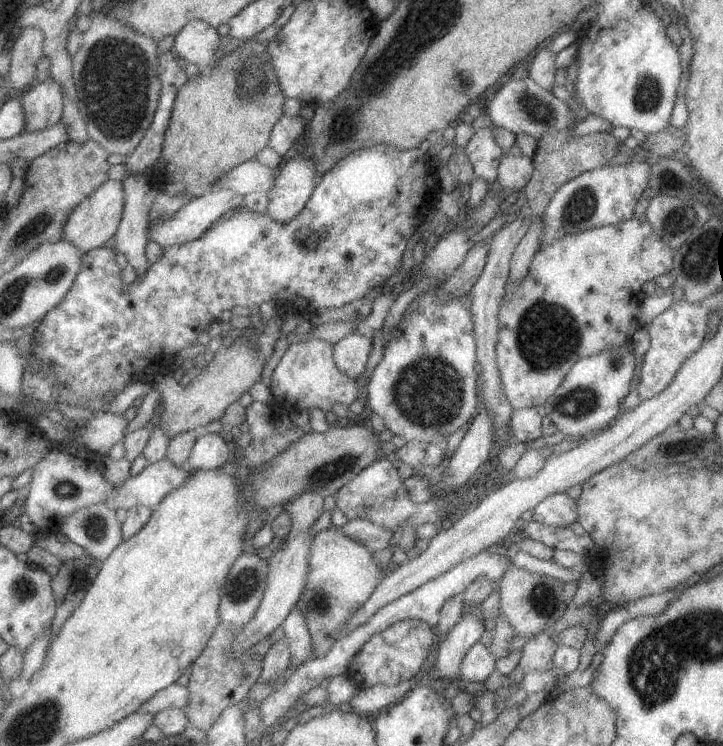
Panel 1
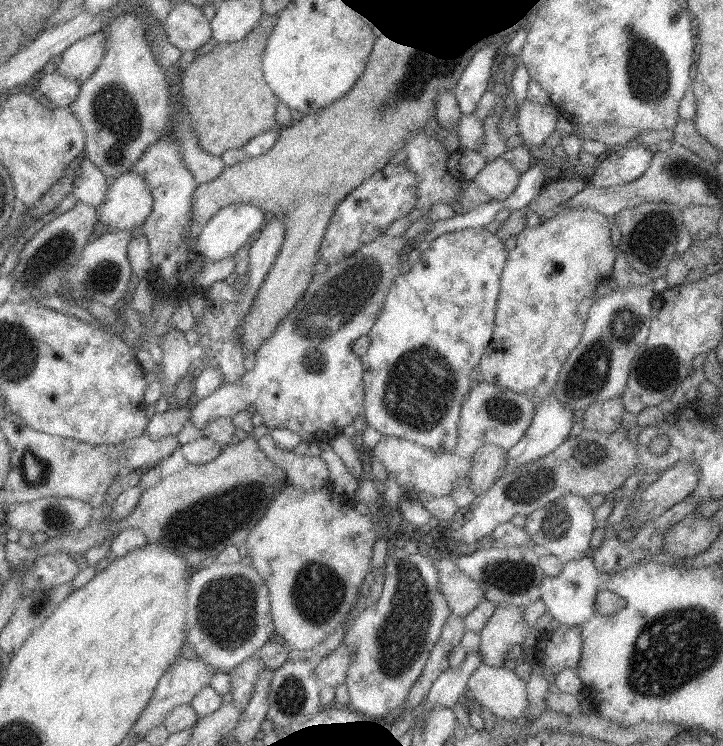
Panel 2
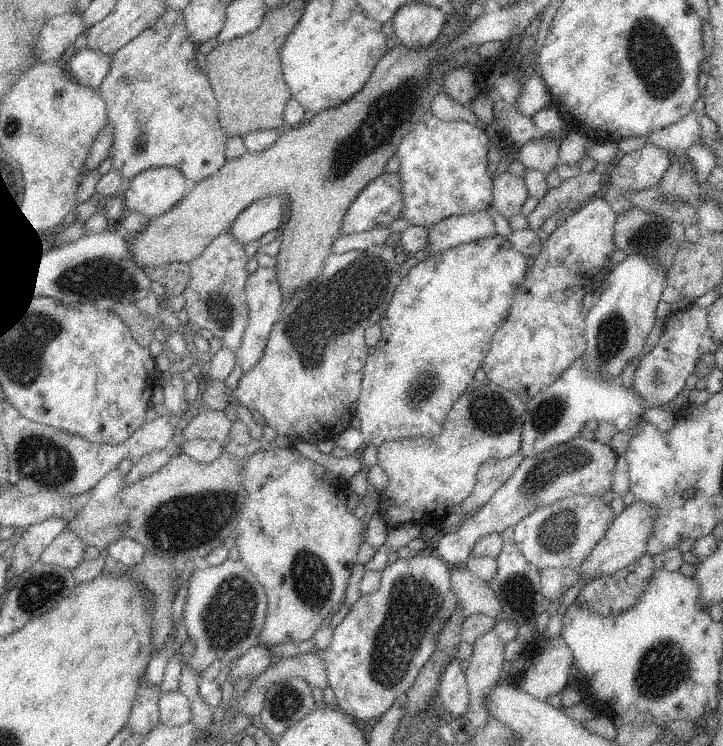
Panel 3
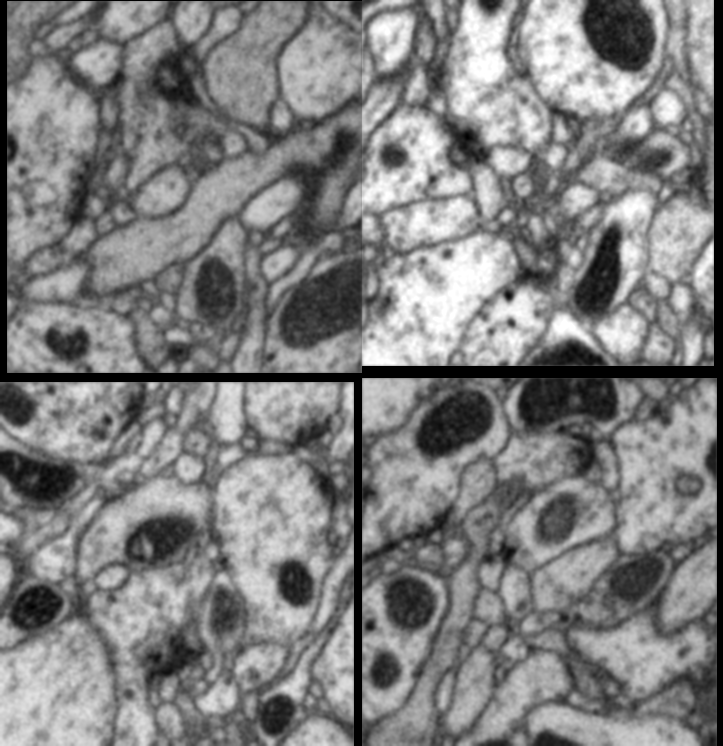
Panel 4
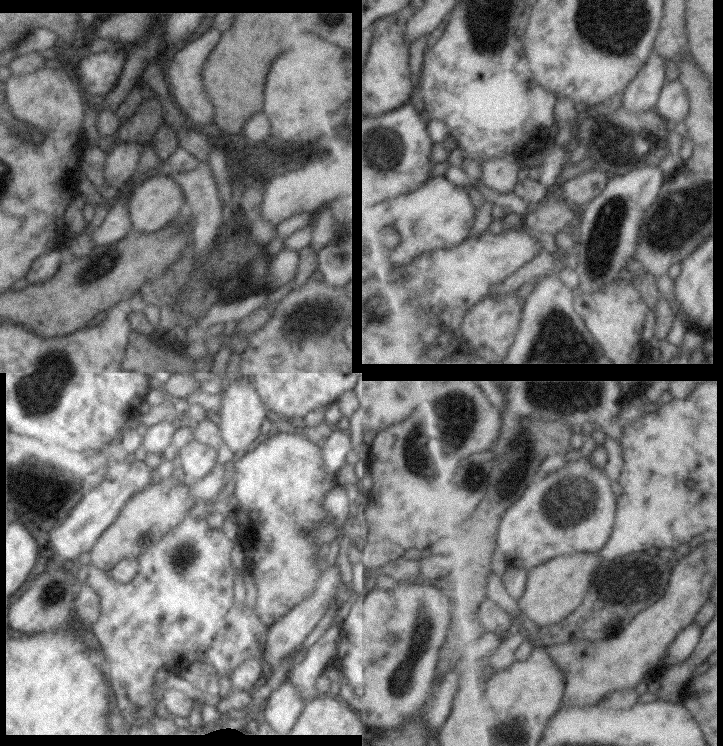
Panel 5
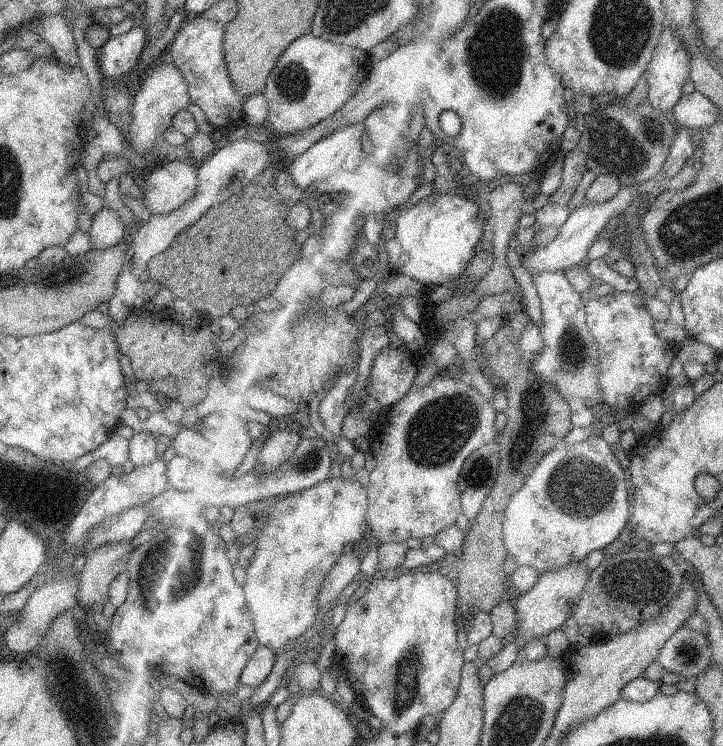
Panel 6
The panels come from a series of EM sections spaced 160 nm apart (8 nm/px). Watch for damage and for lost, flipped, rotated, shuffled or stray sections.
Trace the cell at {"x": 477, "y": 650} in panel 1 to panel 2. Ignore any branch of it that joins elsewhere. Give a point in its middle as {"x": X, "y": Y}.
{"x": 502, "y": 691}

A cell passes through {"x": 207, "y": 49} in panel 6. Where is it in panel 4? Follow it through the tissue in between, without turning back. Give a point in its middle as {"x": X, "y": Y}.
{"x": 226, "y": 21}

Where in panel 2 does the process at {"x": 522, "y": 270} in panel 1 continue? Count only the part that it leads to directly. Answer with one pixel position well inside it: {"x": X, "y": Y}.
{"x": 678, "y": 176}

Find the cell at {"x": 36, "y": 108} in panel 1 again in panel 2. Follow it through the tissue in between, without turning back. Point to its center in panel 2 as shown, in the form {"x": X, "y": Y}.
{"x": 80, "y": 62}

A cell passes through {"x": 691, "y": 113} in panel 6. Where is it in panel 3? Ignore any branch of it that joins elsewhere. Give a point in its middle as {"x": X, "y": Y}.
{"x": 686, "y": 133}

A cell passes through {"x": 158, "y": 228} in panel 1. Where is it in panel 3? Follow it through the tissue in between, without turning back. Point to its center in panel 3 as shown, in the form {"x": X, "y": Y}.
{"x": 265, "y": 216}

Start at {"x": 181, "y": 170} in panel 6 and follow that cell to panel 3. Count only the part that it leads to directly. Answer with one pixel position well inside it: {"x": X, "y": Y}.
{"x": 153, "y": 193}

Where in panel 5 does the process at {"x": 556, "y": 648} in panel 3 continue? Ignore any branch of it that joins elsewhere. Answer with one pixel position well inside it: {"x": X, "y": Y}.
{"x": 521, "y": 698}

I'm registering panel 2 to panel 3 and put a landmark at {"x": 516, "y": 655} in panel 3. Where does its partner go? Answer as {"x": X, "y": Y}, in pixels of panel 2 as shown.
{"x": 519, "y": 648}

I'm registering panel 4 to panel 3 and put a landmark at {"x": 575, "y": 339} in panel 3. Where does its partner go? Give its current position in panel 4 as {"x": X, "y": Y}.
{"x": 557, "y": 324}

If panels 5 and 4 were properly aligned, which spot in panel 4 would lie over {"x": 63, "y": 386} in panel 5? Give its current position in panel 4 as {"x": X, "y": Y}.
{"x": 49, "y": 402}

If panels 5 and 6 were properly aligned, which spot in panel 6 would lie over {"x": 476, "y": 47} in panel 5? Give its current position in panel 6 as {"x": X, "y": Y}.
{"x": 490, "y": 57}

